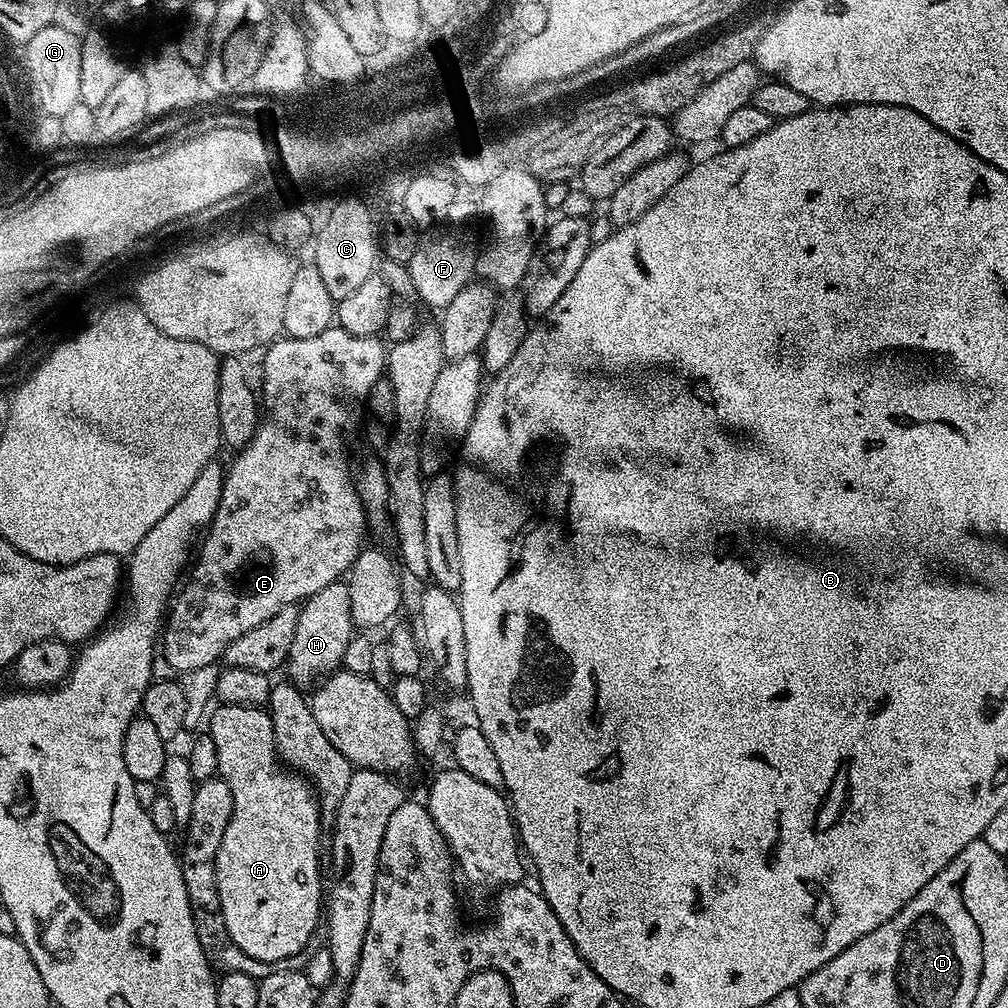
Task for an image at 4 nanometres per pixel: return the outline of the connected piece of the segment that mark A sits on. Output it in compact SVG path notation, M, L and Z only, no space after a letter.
M225 703L219 707L211 709L206 732L214 738L214 747L218 749L219 779L232 776L230 790L235 818L226 826L226 834L222 834L222 842L218 846L218 898L226 918L226 930L233 942L250 954L250 958L275 966L279 960L305 951L309 947L308 939L316 932L316 923L322 920L320 806L313 785L303 775L285 771L282 767L276 751L272 718L263 707Z

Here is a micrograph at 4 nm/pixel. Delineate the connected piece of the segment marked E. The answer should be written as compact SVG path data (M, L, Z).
M333 326L331 328L327 328L326 330L322 330L322 334L314 334L314 338L294 338L293 336L288 336L287 338L277 338L272 341L271 344L267 345L263 349L262 355L264 355L264 361L260 364L260 384L258 380L258 392L262 397L262 419L260 425L256 428L256 433L254 434L254 438L250 438L250 442L247 446L242 449L239 449L235 453L236 456L232 460L232 465L229 463L227 465L225 474L224 474L224 485L222 486L222 498L218 502L218 510L215 514L212 515L212 523L207 525L206 531L202 536L202 543L199 545L200 548L200 557L195 557L194 567L191 569L192 577L188 580L188 585L185 586L184 589L181 587L179 589L178 595L171 601L170 611L166 616L166 627L162 632L162 652L164 648L164 654L162 654L163 659L168 662L170 667L173 670L173 673L183 674L188 671L196 670L198 667L202 666L210 666L211 664L217 663L223 657L225 650L230 646L230 642L234 642L234 638L242 638L242 634L246 634L249 630L254 630L254 626L262 626L262 622L266 622L270 618L274 618L274 614L278 614L285 608L286 606L290 606L291 604L299 605L301 602L305 600L309 600L311 596L314 594L318 594L318 590L322 590L326 586L330 586L331 584L337 583L347 573L348 569L351 568L352 563L356 561L356 555L362 550L362 545L365 543L364 540L364 524L366 525L366 513L364 511L364 507L362 506L362 502L360 501L360 496L356 493L356 486L354 483L354 472L353 469L348 469L348 452L344 447L348 444L348 432L352 432L356 428L356 423L361 423L362 413L366 408L366 401L368 399L368 395L370 394L370 390L374 386L374 382L378 382L386 372L386 344L383 339L379 335L368 336L368 337L356 337L350 335L347 330L341 328L339 326Z

